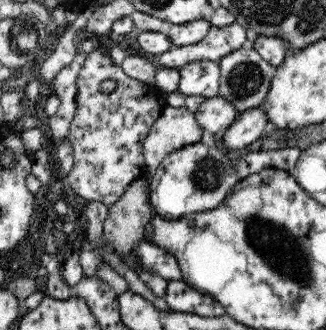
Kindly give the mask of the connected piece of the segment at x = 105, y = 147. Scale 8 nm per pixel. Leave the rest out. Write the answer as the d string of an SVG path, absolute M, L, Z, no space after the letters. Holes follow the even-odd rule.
M90 52L77 77L76 113L70 126L67 138L73 145L74 167L69 171L66 186L80 198L89 202L100 201L110 208L124 194L124 191L137 181L146 172L143 156L143 141L152 123L160 117L162 109L168 105L167 93L156 86L140 84L128 74L121 66L114 64L106 53ZM106 80L114 80L116 87L110 93L104 93L100 84Z

